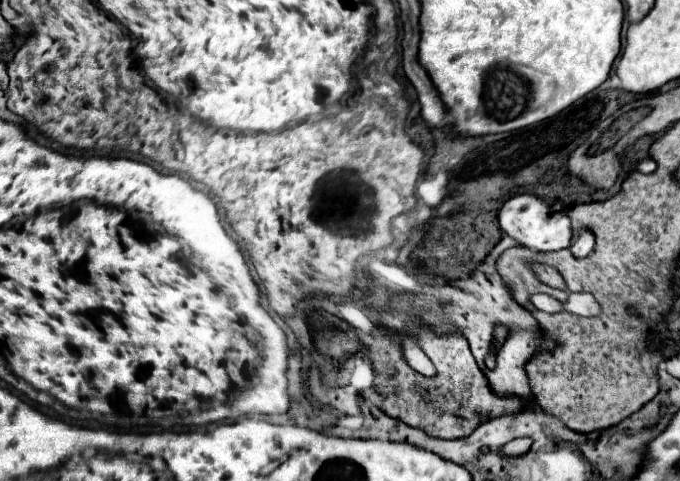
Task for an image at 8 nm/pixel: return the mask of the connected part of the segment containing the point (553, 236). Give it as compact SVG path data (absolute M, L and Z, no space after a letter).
M520 194L510 198L500 214L500 228L512 236L518 244L526 246L526 248L534 248L538 252L548 252L548 250L562 250L570 246L570 238L572 238L572 228L570 228L570 220L568 220L568 208L564 204L554 204L548 206L542 198L530 196L530 194Z

